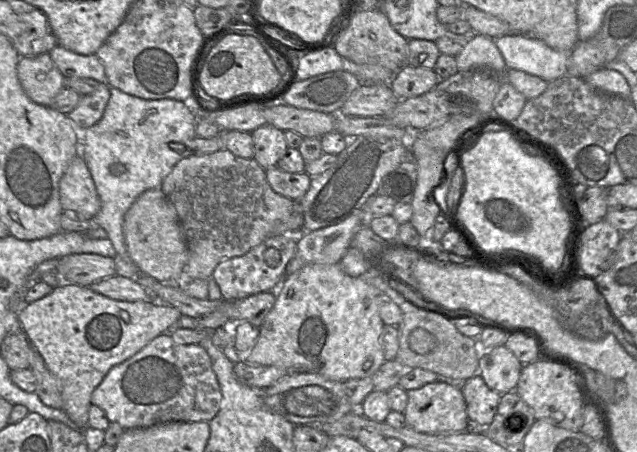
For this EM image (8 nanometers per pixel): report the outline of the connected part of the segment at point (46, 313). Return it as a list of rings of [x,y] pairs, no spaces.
[[[61,282],[46,296],[24,304],[18,311],[18,329],[27,337],[34,350],[41,356],[47,369],[60,384],[62,410],[79,430],[88,425],[91,394],[101,383],[109,370],[131,358],[157,336],[170,332],[179,318],[180,310],[170,304],[153,299],[140,301],[119,301],[93,291],[89,286]]]

